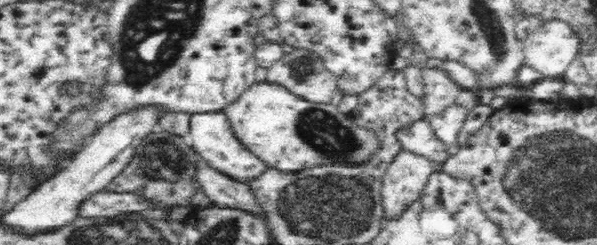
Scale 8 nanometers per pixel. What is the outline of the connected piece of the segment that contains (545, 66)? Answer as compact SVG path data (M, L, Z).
M552 19L550 22L542 23L534 32L522 41L523 64L531 66L543 77L561 77L564 68L577 56L579 56L579 38L571 30L564 20Z

